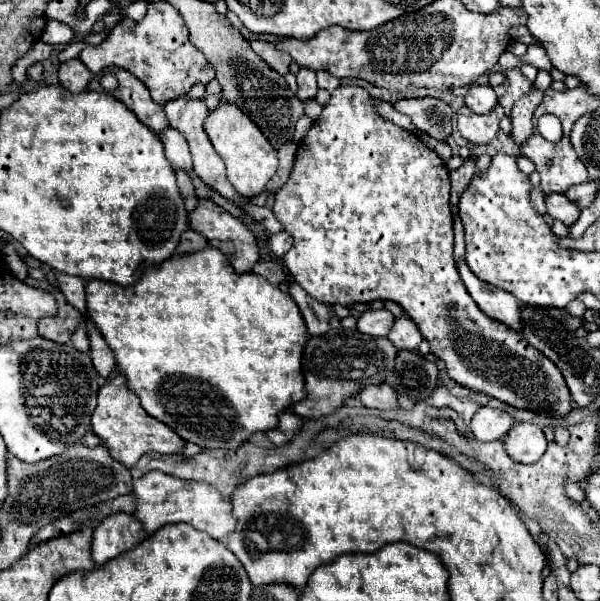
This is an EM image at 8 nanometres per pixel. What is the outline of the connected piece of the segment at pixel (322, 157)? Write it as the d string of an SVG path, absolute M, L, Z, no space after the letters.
M349 85L349 87L335 89L331 93L331 101L325 105L321 117L313 123L313 127L309 129L305 139L299 143L295 167L293 167L287 183L275 193L275 207L273 207L277 219L283 223L285 231L295 241L293 249L283 257L283 263L287 265L289 273L311 297L325 301L325 303L341 303L345 307L351 307L353 303L369 303L375 299L389 299L389 301L399 303L403 307L403 311L407 313L407 317L413 319L413 323L419 327L421 335L429 341L431 353L437 359L445 361L447 375L457 385L467 387L477 393L483 393L483 395L489 395L489 397L493 397L501 403L507 403L511 407L517 407L517 409L527 409L527 411L553 415L553 417L565 417L573 409L573 399L571 399L569 387L567 387L561 371L555 367L553 361L549 361L543 353L539 353L535 347L531 347L521 333L509 329L507 325L499 323L497 319L487 317L475 305L475 301L467 293L467 289L457 273L457 265L455 265L455 257L453 257L453 217L451 217L451 207L449 207L449 171L447 171L445 163L415 133L397 127L395 123L383 119L377 111L373 111L373 105L375 105L375 99L363 87Z

